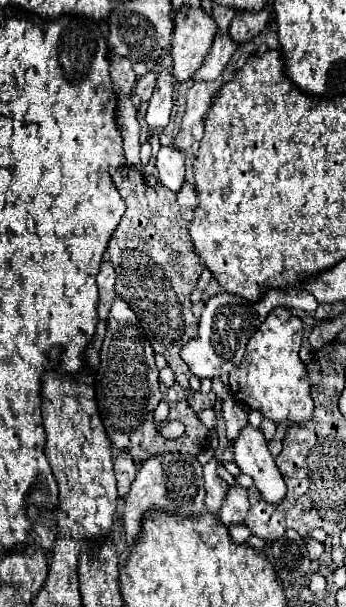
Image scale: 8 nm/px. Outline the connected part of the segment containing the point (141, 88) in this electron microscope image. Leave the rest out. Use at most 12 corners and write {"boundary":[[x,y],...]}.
{"boundary":[[147,71],[135,85],[135,95],[149,101],[155,91],[155,71]]}

